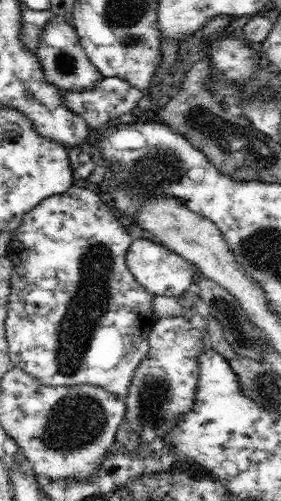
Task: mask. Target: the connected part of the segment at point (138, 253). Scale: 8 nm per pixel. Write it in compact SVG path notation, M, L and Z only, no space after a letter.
M139 238L132 240L127 250L126 262L137 281L155 296L181 296L191 287L194 287L198 278L198 272L189 260L170 250L156 239Z

